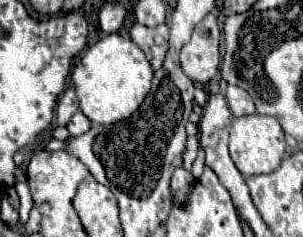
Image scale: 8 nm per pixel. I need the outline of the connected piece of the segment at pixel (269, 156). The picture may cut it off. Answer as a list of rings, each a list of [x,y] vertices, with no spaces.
[[[253,113],[253,115],[233,119],[229,151],[231,151],[231,159],[233,159],[235,167],[241,171],[241,175],[251,177],[251,175],[275,171],[285,157],[287,143],[285,143],[283,129],[275,117],[265,117],[265,115]]]

